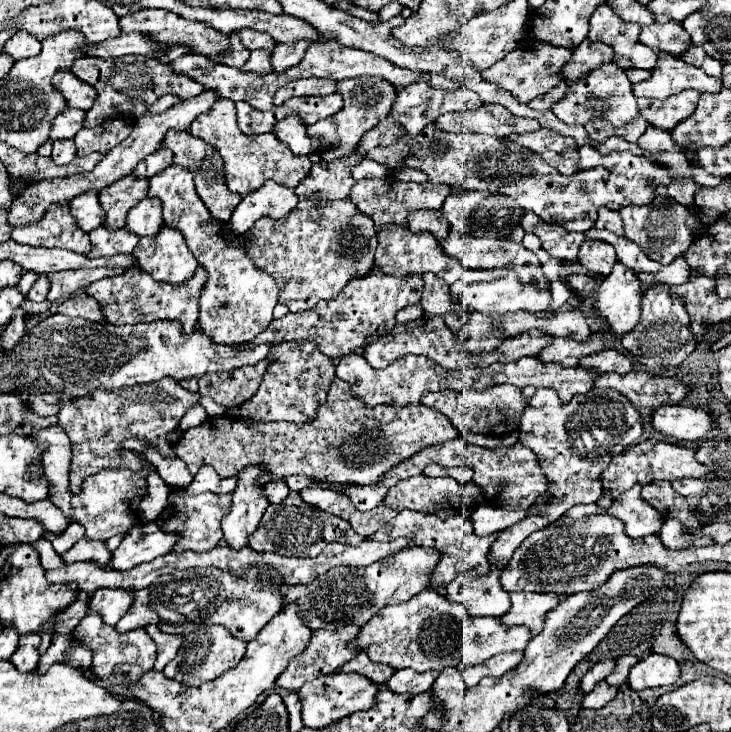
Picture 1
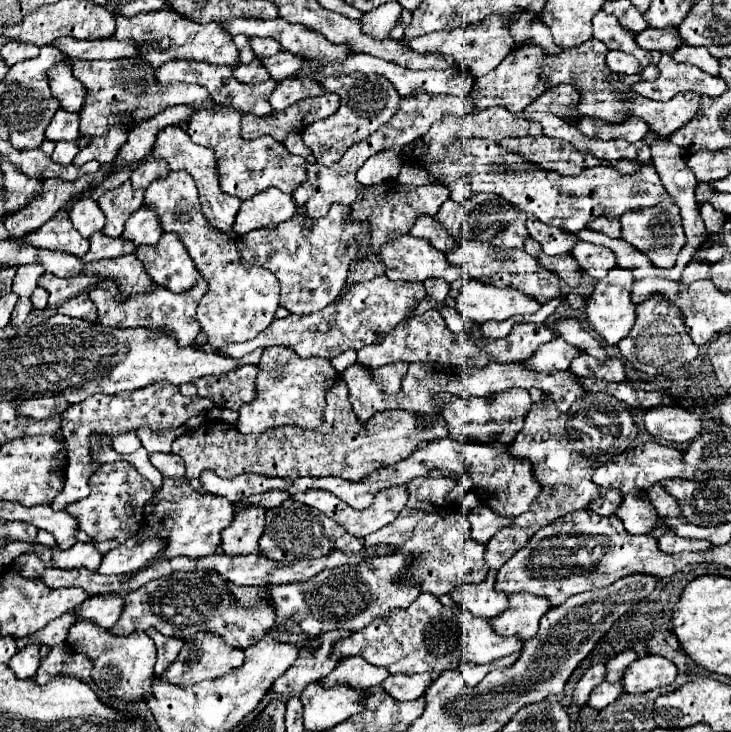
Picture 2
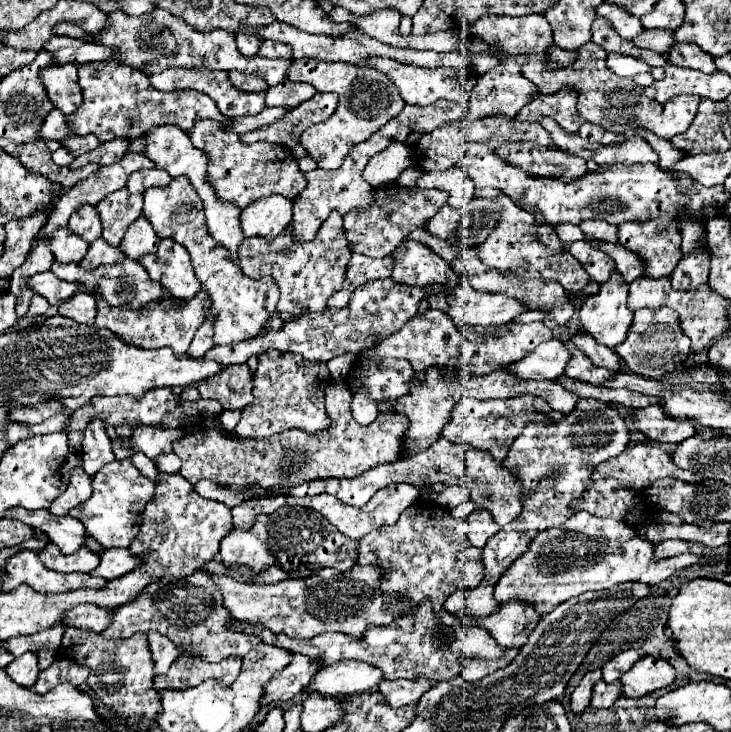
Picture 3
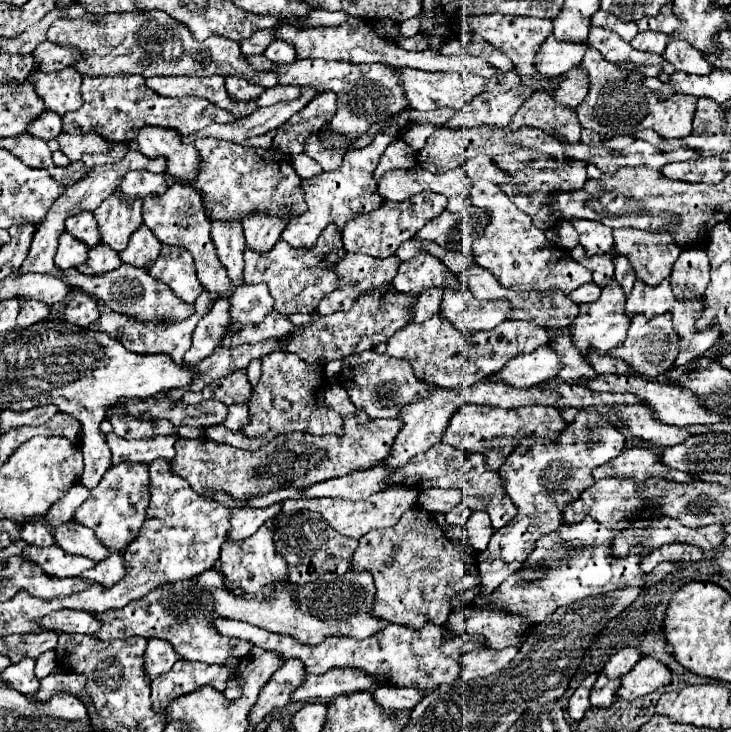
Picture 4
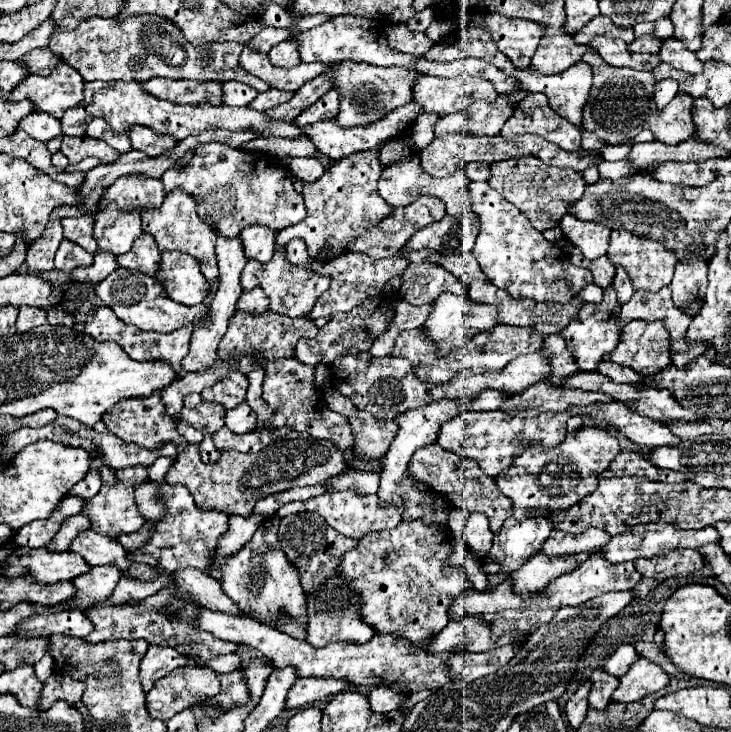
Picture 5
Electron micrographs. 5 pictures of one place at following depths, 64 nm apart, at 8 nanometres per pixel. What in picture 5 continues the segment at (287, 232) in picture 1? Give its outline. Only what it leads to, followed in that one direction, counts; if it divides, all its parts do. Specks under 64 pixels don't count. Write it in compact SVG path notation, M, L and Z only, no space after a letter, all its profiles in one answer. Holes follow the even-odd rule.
M276 250L276 254L272 256L272 260L266 266L256 264L256 260L250 260L242 270L240 286L242 286L242 290L262 288L266 298L270 300L268 308L272 312L296 318L296 316L310 314L310 310L316 304L316 300L320 298L320 294L324 294L324 290L328 290L328 276L308 272L306 268L296 268L296 266L288 264L288 260L284 256L284 250ZM276 296L280 296L280 304L276 304Z

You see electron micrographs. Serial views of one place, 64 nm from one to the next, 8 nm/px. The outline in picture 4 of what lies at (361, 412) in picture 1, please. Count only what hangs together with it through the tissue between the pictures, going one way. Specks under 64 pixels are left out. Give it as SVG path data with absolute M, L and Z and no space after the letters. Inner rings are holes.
M338 384L326 388L326 404L336 410L344 420L344 436L308 436L302 432L280 434L270 444L258 448L256 452L244 452L240 448L232 448L228 444L216 444L216 448L206 448L206 440L184 440L176 442L176 458L170 466L170 472L188 480L196 494L204 490L226 492L234 500L248 500L258 494L266 494L280 488L308 488L316 482L324 482L330 478L346 476L354 470L372 468L376 462L382 462L394 438L402 428L402 420L398 418L382 418L360 424L356 420L356 408L348 400L348 394Z

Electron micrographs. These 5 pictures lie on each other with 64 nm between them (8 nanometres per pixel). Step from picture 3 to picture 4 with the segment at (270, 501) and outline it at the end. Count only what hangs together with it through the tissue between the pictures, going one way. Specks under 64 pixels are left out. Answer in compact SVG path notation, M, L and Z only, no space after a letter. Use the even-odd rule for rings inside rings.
M274 504L270 508L258 510L258 508L232 508L230 510L230 530L228 530L228 542L240 542L250 538L266 520L274 518L280 512L282 504Z

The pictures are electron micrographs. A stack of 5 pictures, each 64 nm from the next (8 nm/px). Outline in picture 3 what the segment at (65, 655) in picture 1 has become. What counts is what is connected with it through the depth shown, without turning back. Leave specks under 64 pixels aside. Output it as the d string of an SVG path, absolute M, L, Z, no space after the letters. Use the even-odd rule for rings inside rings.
M54 660L54 664L50 668L46 668L44 672L40 672L38 682L34 686L34 692L36 694L46 694L56 684L62 684L62 682L70 682L76 688L82 688L84 682L86 682L86 678L88 678L88 668L78 666L72 660Z

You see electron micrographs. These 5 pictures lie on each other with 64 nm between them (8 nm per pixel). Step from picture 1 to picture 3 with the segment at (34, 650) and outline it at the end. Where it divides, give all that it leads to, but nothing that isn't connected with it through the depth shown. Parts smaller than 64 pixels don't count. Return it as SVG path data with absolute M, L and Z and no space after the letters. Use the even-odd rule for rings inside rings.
M26 652L20 656L20 660L14 660L6 666L6 674L12 676L12 680L24 688L32 688L38 680L38 658L32 656L32 652Z

